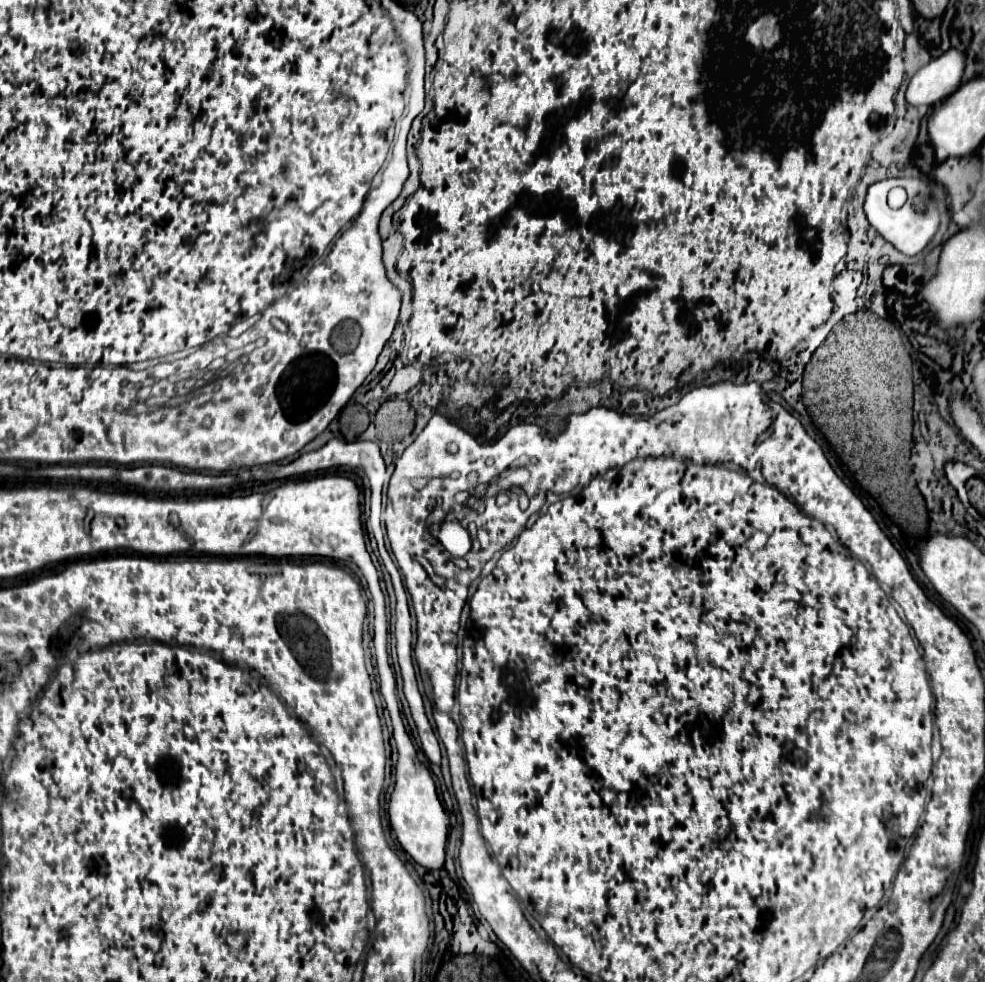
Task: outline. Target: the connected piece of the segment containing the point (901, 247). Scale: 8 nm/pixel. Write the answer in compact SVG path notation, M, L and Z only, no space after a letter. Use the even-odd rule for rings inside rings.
M884 179L884 181L878 181L878 183L874 183L874 185L868 187L868 195L866 195L866 203L864 203L864 207L866 207L866 217L868 217L870 225L872 225L888 243L892 243L900 253L910 255L910 257L912 257L912 255L918 255L918 253L930 243L930 239L932 239L934 233L938 231L938 223L940 223L940 217L938 217L938 211L936 211L936 205L934 205L934 203L930 203L924 213L914 211L912 199L918 197L918 195L928 195L926 185L920 183L918 179ZM896 185L900 185L900 187L904 187L904 189L908 191L908 203L906 203L902 209L898 209L898 211L896 211L896 209L890 209L888 203L886 203L888 191L890 191L892 187L896 187Z

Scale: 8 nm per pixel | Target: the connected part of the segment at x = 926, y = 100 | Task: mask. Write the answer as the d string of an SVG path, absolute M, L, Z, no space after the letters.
M950 47L944 55L932 59L910 79L906 101L918 107L918 105L934 105L946 99L960 87L964 67L966 67L964 53Z

